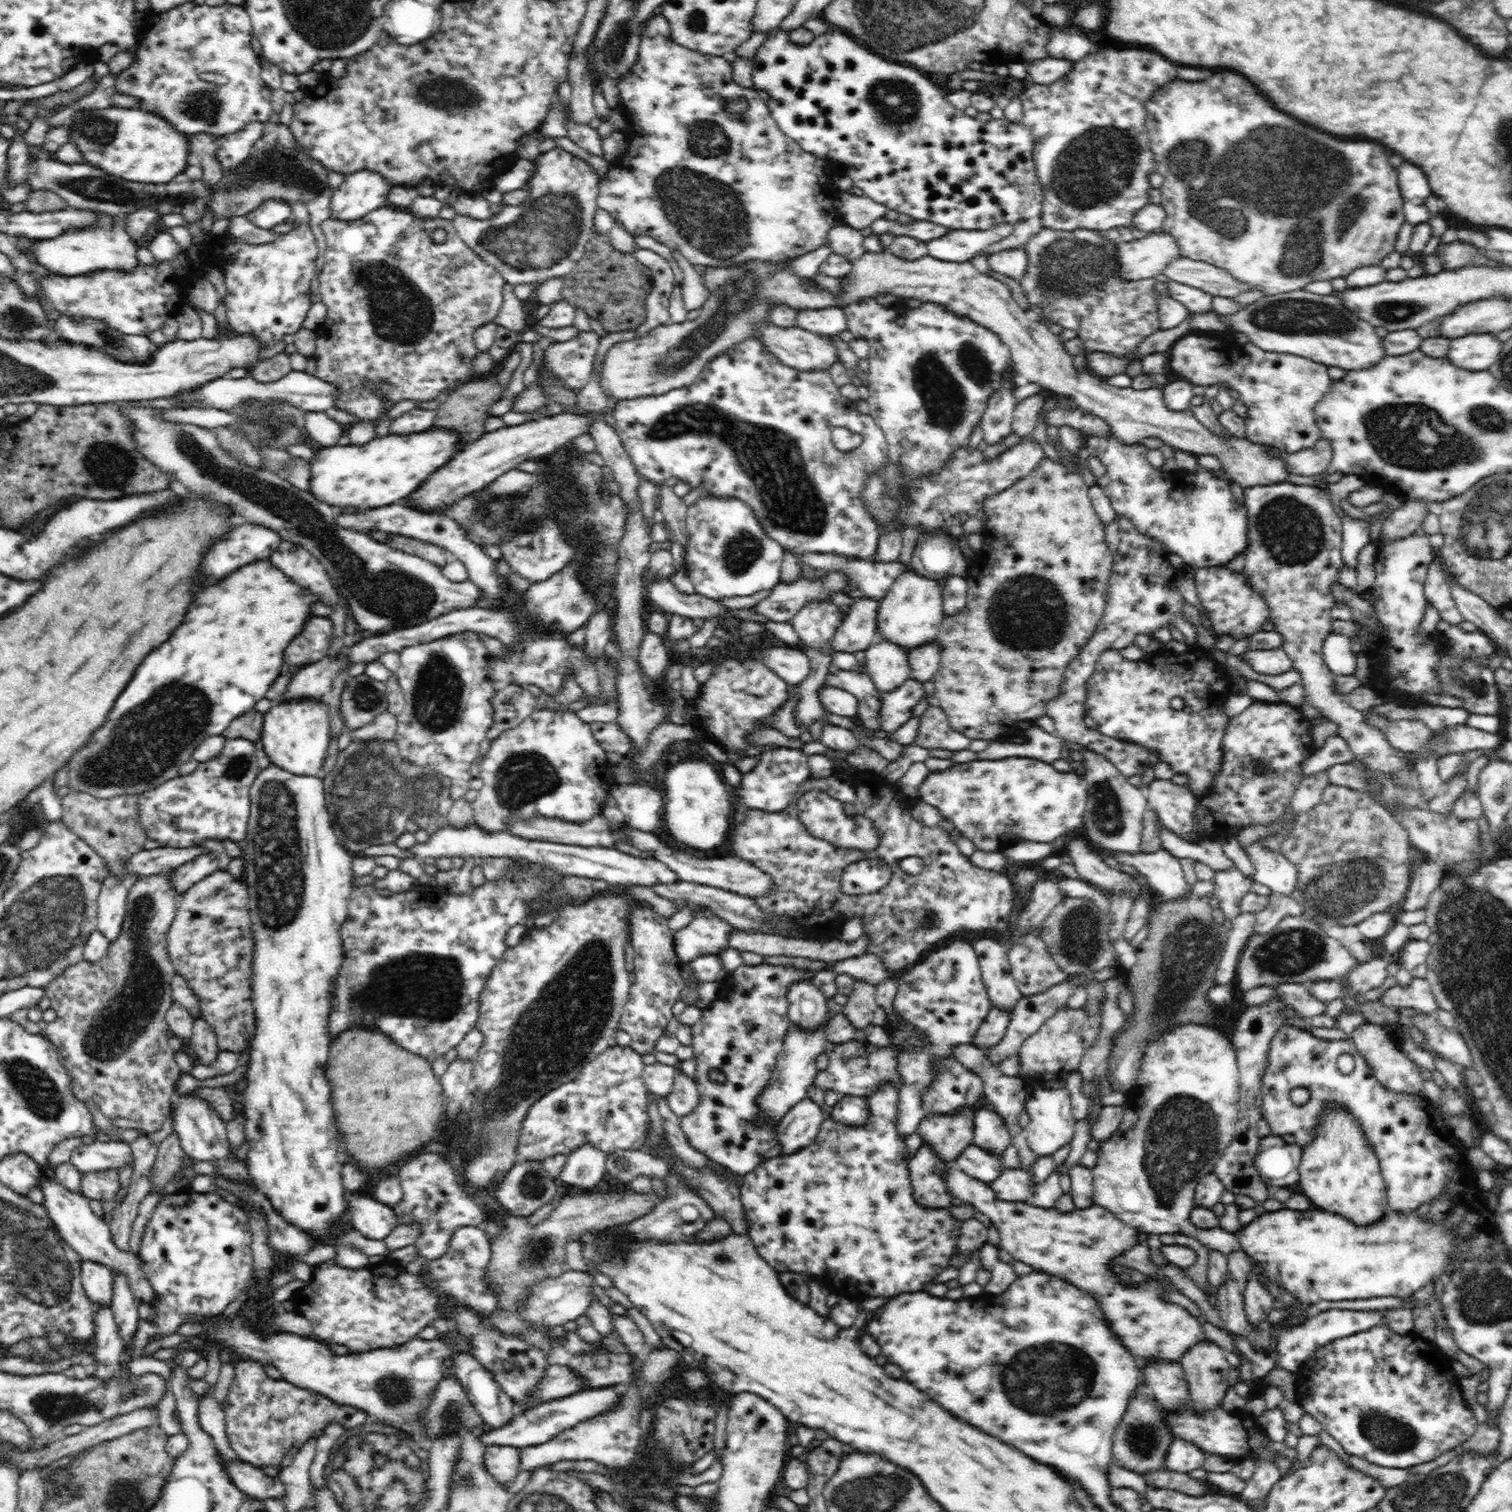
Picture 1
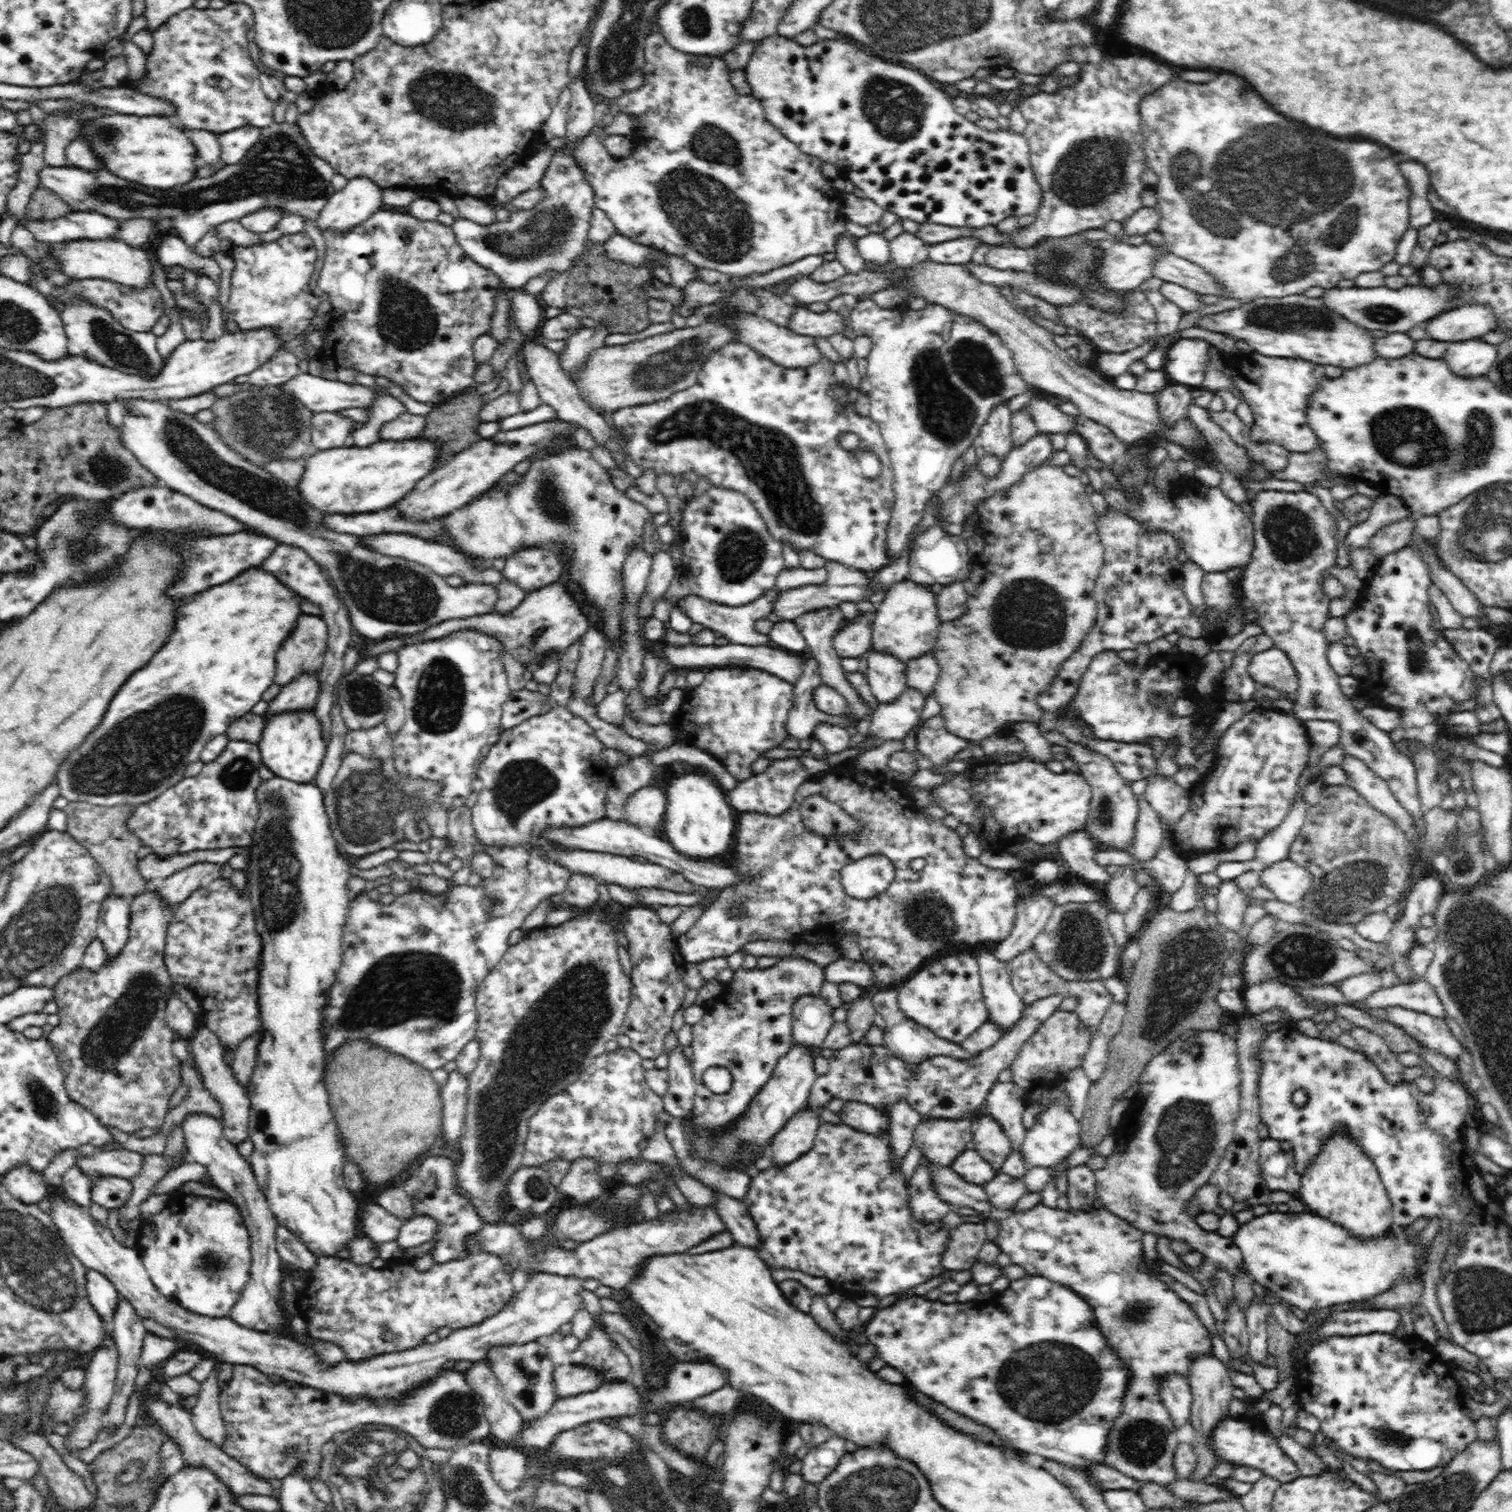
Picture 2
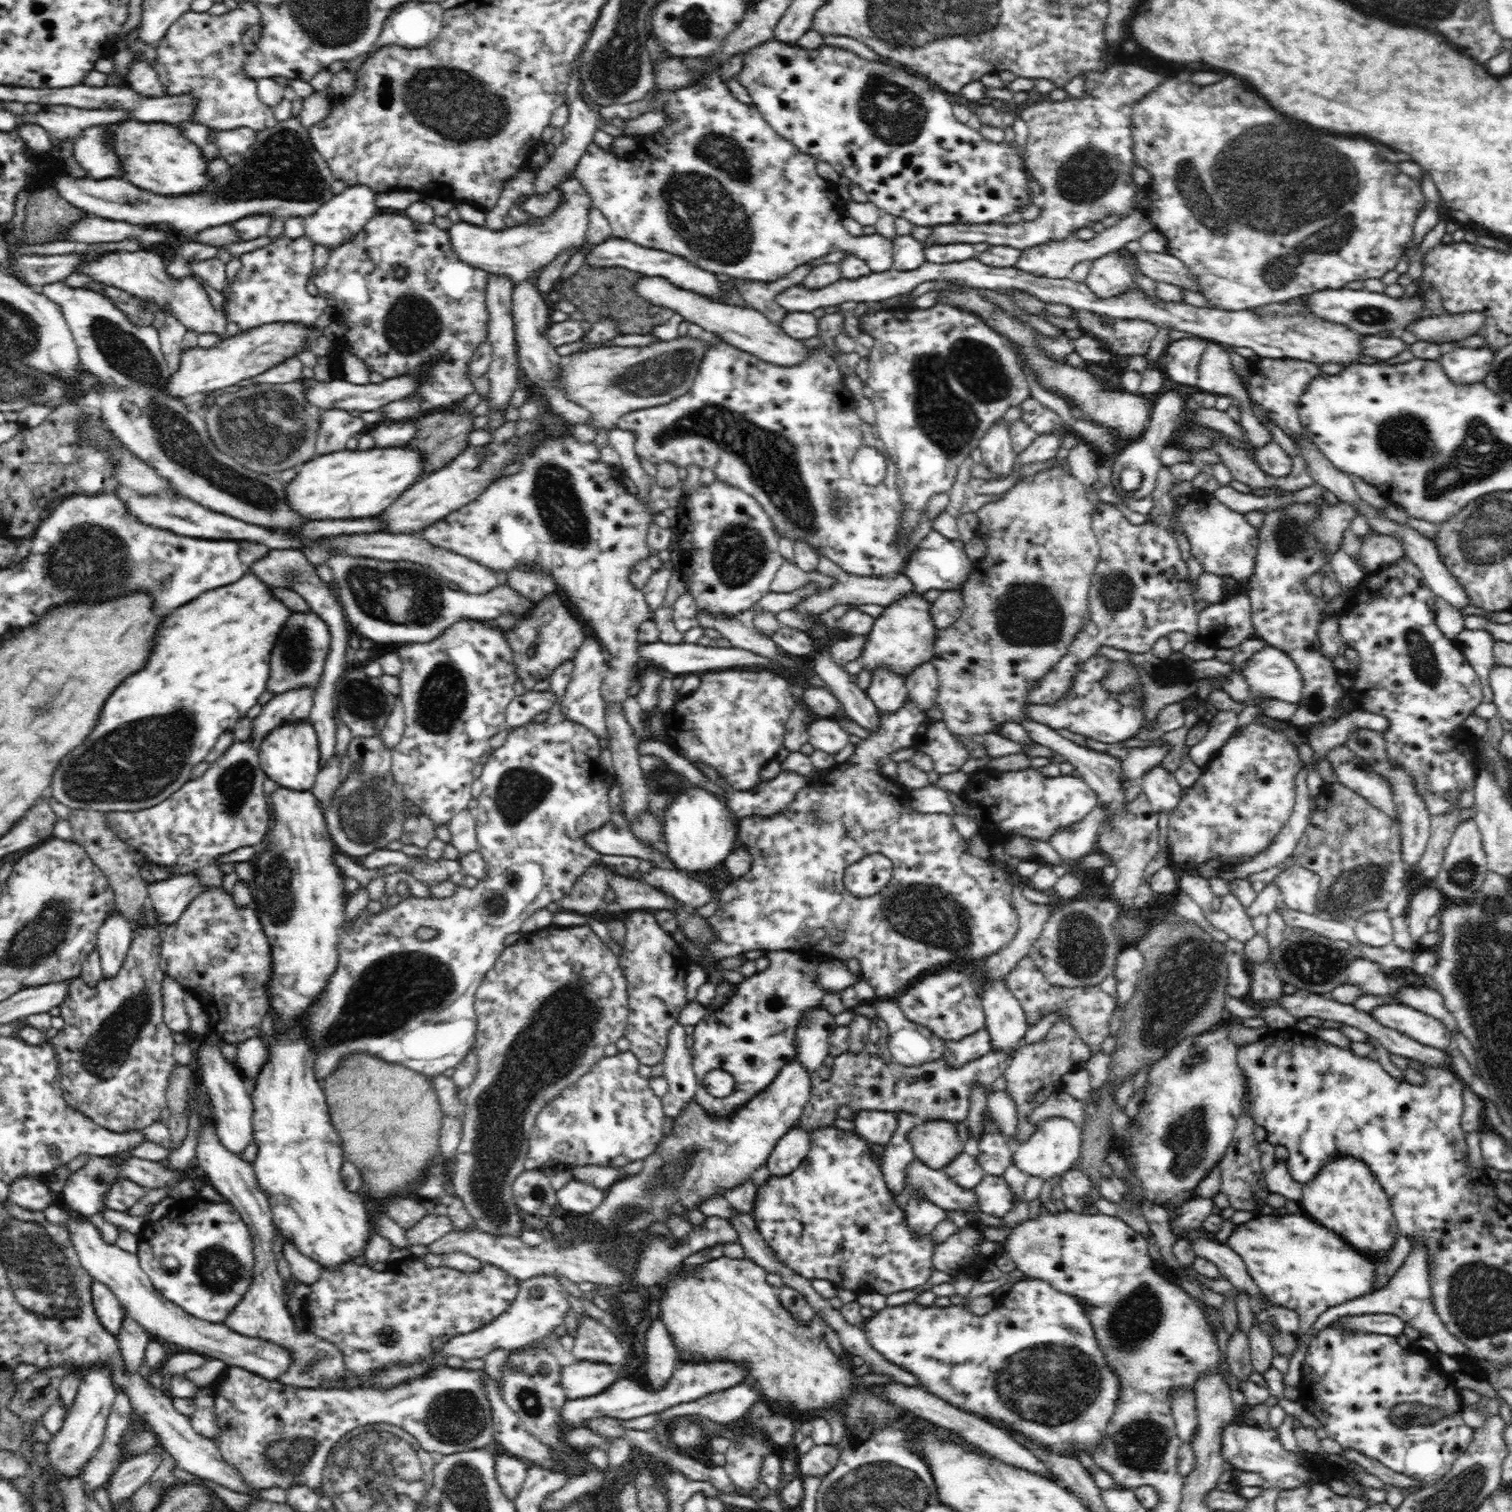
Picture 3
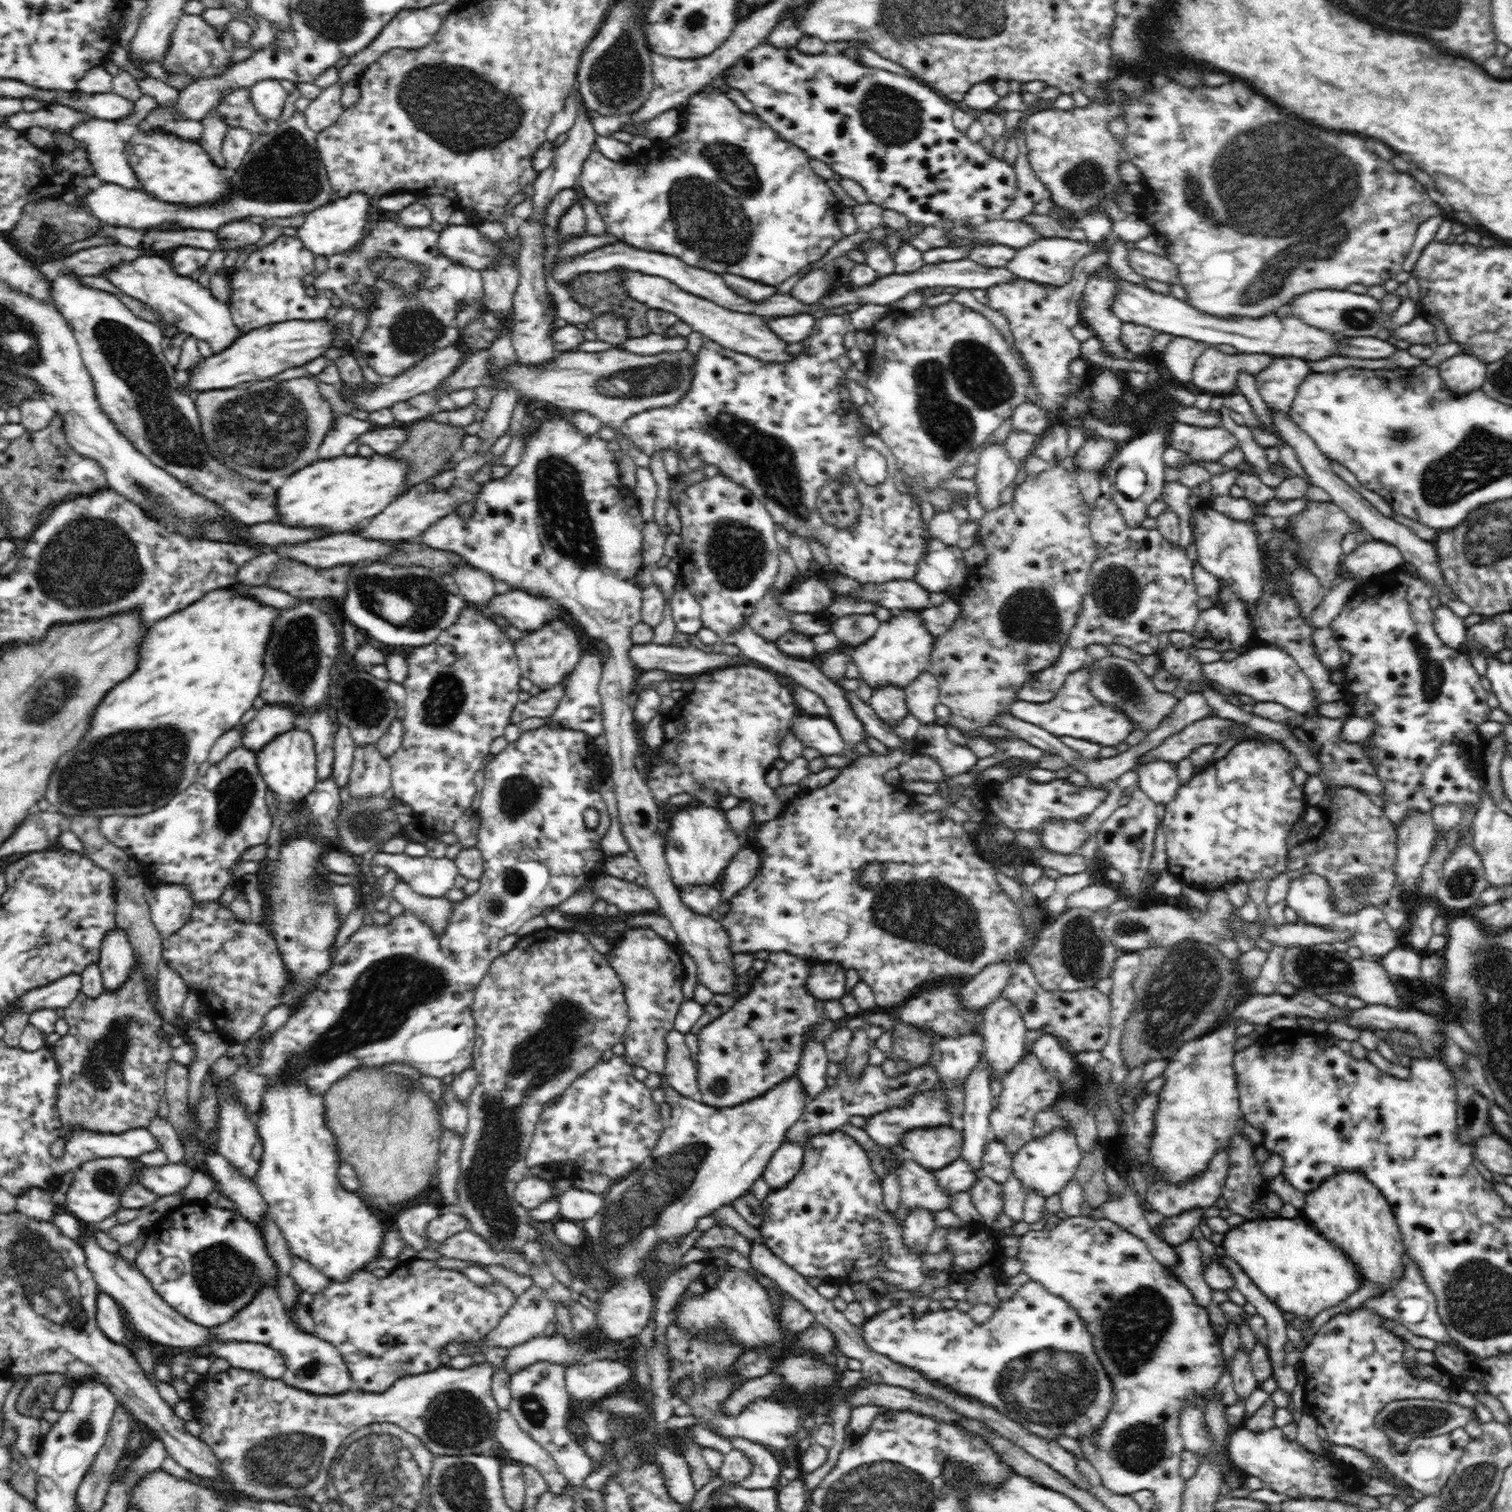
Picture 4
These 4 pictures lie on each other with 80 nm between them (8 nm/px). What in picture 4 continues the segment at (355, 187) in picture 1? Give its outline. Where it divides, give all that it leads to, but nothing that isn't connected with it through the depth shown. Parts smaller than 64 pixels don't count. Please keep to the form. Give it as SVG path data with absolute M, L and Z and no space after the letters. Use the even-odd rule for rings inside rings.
M353 192L345 198L323 205L306 215L306 221L296 228L296 237L302 241L302 245L314 255L324 256L328 259L332 256L350 250L363 236L364 227L369 223L368 217L372 207L372 199L364 192Z

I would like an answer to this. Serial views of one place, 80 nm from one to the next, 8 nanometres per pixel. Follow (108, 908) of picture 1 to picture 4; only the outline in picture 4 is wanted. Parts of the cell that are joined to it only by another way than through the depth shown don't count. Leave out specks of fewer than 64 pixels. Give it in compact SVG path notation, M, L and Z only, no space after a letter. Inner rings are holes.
M114 928L102 941L99 969L107 992L118 990L130 976L135 964L133 948L124 931Z

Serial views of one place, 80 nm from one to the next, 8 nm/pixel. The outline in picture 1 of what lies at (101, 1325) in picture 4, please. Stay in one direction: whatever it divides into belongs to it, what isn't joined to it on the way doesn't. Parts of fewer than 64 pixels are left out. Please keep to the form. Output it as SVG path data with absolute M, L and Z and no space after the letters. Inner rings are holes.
M81 1260L81 1284L89 1299L97 1306L111 1306L114 1275L95 1262Z

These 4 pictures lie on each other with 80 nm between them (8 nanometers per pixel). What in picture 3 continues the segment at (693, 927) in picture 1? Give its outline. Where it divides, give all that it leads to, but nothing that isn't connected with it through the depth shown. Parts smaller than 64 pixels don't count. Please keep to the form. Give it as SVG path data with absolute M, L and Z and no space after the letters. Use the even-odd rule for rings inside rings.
M910 699L898 708L896 713L880 713L881 726L875 732L868 731L870 736L866 740L861 740L861 743L856 745L855 751L850 758L838 763L826 772L826 775L814 783L810 783L805 788L802 788L793 803L786 810L780 811L770 817L763 816L748 816L742 818L737 824L737 846L742 846L750 855L752 855L752 866L750 872L734 878L722 889L719 893L719 905L714 915L706 918L710 923L716 941L711 941L706 945L694 945L692 941L687 940L687 953L693 958L697 964L703 962L706 955L712 955L712 958L727 959L730 957L738 957L739 955L748 952L748 950L770 950L770 951L792 951L793 953L801 953L808 957L820 957L826 955L831 958L839 958L842 961L857 958L860 964L860 973L862 979L874 988L876 998L898 998L898 996L910 988L915 981L918 981L927 973L938 970L940 966L948 966L950 964L974 963L979 966L982 962L996 954L998 950L1002 950L1006 944L1010 944L1015 938L1018 926L1018 915L1012 903L1012 886L1013 879L1008 872L1008 869L996 866L992 861L978 858L970 854L968 851L968 841L965 840L954 826L952 817L947 814L924 814L912 807L912 796L909 790L906 790L901 783L894 779L887 779L878 771L878 761L886 756L890 756L892 752L901 748L914 746L918 738L917 732L921 725L926 724L927 716L922 713ZM874 853L883 854L893 862L892 878L886 886L886 890L882 890L876 894L865 897L852 895L846 888L844 882L845 870L854 862Z

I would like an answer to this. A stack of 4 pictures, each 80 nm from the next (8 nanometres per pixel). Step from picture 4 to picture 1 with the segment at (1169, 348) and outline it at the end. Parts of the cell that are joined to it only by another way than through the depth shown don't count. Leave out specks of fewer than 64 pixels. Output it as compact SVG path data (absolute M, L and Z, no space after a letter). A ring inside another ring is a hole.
M1190 330L1178 339L1168 350L1169 375L1190 381L1194 385L1206 386L1208 389L1228 388L1235 397L1247 406L1248 416L1244 418L1246 437L1256 444L1279 448L1283 454L1300 452L1312 448L1321 438L1320 429L1315 420L1314 407L1329 390L1334 380L1330 380L1328 367L1306 360L1304 356L1266 352L1251 342L1236 343L1229 331Z

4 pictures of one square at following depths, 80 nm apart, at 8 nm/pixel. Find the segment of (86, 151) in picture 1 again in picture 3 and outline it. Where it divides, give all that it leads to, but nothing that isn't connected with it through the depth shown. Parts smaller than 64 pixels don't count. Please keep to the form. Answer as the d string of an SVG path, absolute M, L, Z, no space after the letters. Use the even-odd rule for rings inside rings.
M134 118L128 119L119 124L114 136L114 151L120 159L120 165L123 167L125 179L132 185L143 190L160 194L162 196L178 197L200 193L213 180L208 176L208 160L204 159L202 149L197 144L190 142L182 133L181 129L167 122L142 122Z

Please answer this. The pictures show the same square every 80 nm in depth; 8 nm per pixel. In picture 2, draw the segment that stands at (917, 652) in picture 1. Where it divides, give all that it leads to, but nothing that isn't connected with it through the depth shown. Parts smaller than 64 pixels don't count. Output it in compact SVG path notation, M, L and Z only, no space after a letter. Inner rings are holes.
M932 652L923 654L921 658L910 660L906 670L906 685L922 693L925 698L935 693L939 667Z

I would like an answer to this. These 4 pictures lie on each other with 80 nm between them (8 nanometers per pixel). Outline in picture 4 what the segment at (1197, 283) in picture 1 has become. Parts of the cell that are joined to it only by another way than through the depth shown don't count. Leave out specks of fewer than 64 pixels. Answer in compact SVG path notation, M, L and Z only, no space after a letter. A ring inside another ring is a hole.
M1129 250L1127 261L1130 270L1145 279L1152 279L1168 285L1179 284L1178 267L1167 257L1161 258L1142 250Z

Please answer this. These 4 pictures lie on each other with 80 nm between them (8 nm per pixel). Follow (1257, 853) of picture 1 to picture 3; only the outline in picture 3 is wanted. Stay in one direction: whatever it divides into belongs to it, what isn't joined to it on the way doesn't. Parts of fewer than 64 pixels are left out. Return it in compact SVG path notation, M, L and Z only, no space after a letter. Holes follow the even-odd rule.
M1297 864L1277 874L1272 882L1280 889L1283 906L1306 914L1323 916L1323 912L1316 906L1321 883L1316 873Z

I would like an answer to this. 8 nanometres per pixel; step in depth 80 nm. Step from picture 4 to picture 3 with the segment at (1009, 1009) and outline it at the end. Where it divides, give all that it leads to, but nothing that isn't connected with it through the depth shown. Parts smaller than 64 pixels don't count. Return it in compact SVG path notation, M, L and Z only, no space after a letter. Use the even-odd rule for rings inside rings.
M986 979L981 993L985 1014L985 1029L991 1038L991 1050L1012 1054L1022 1044L1020 1040L1028 1030L1024 1009L1018 999L1007 989L1006 980Z

